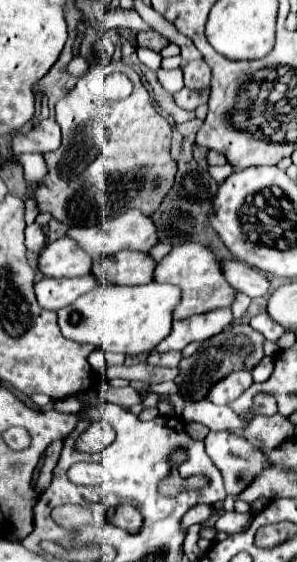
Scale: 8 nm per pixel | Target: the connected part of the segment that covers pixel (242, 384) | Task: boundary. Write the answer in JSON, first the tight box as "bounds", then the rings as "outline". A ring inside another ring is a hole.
{"bounds":[207,371,253,405],"outline":[[[235,371],[223,381],[215,383],[207,397],[217,405],[229,405],[233,399],[237,399],[237,395],[243,395],[243,391],[249,389],[251,385],[253,385],[253,377],[249,371]]]}

